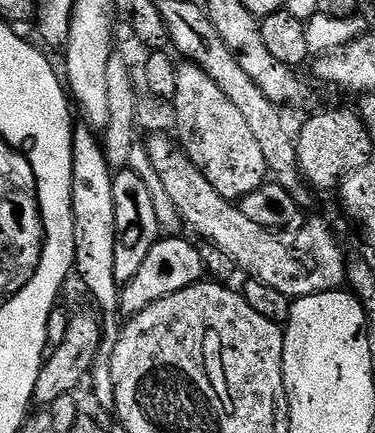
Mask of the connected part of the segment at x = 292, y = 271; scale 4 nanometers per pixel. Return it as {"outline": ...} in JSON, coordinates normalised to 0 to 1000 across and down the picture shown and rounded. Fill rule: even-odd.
{"outline":[[[400,309],[384,323],[387,351],[403,367],[445,455],[477,483],[485,517],[507,524],[552,561],[568,561],[632,614],[645,637],[701,649],[723,667],[744,667],[773,691],[789,695],[821,681],[848,681],[864,672],[896,672],[925,644],[925,596],[909,582],[888,533],[856,506],[835,506],[805,524],[779,529],[720,529],[680,520],[661,501],[648,501],[640,476],[619,460],[600,460],[573,446],[573,427],[499,363],[480,328],[459,309]]]}

